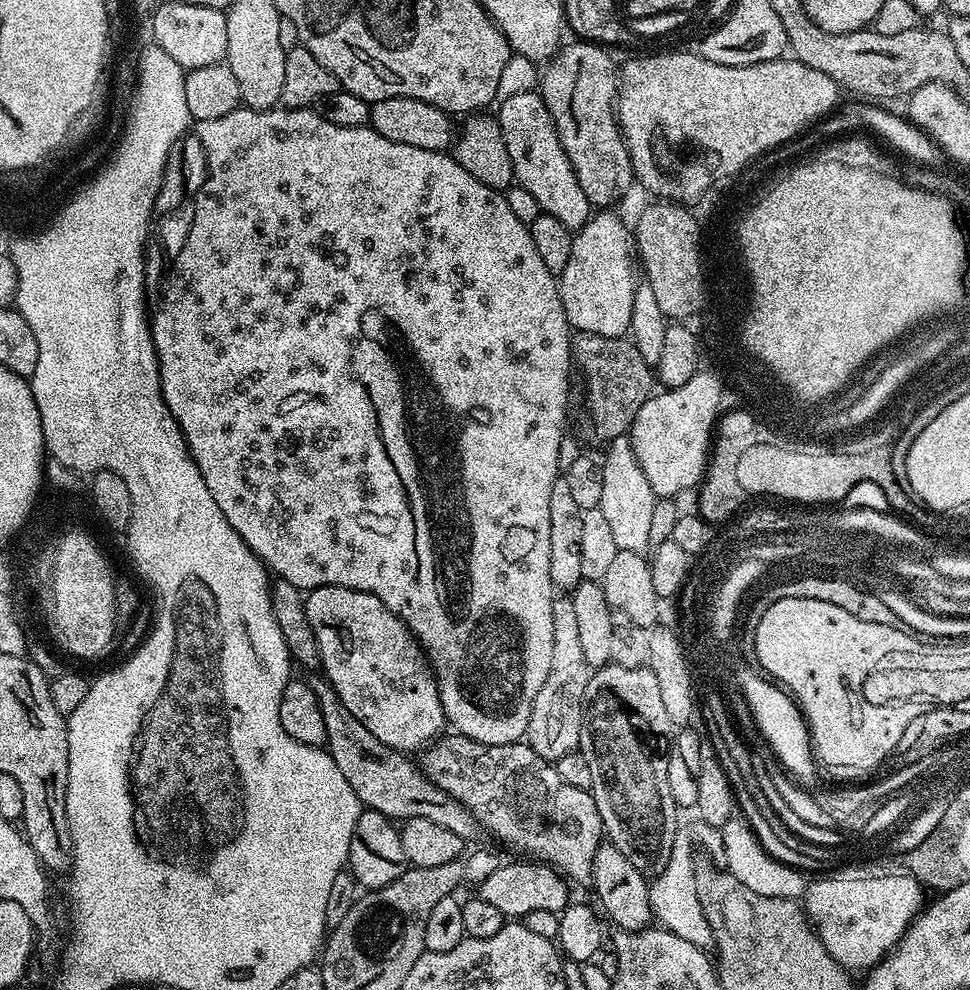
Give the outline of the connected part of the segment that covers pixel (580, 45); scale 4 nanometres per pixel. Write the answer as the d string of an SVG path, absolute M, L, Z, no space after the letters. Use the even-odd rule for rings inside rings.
M591 42L565 43L538 76L538 91L554 118L562 150L574 166L578 186L593 206L616 206L634 188L632 163L624 135L616 123L614 97L618 92L618 64L608 57L607 47Z

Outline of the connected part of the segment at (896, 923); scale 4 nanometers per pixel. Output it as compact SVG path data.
M889 870L885 880L863 881L833 881L827 882L824 878L816 878L804 889L802 907L809 924L816 929L816 937L826 946L830 958L838 962L845 970L853 973L863 973L880 963L893 948L907 934L909 924L920 915L925 907L925 889L914 876L905 874L903 871Z

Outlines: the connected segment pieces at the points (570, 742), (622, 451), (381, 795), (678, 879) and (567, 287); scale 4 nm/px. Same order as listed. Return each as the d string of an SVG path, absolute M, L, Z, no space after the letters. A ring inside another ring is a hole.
M557 595L552 602L552 613L554 614L554 655L550 657L550 674L546 674L546 682L542 682L542 690L538 690L538 698L534 698L526 733L526 743L542 759L549 762L560 760L564 755L577 751L580 747L584 691L590 675L586 658L583 658L571 595Z
M627 433L610 440L607 448L606 458L601 463L602 496L599 508L609 523L619 551L644 552L651 545L651 536L654 536L651 515L657 497L653 494L653 488L646 474L642 473L642 468L637 464L631 437Z
M312 674L306 682L310 690L314 690L314 698L318 698L318 710L322 710L322 723L326 726L328 739L326 751L334 758L334 766L342 770L342 778L350 782L350 790L367 811L387 816L393 822L403 822L414 818L430 818L430 822L438 822L438 826L446 826L446 830L454 830L458 838L472 842L478 833L476 820L446 790L438 790L430 778L426 778L415 763L412 764L407 755L397 752L395 748L386 746L346 710L346 702L338 698L334 686L323 675Z
M684 828L677 829L674 846L671 847L667 866L655 877L649 888L652 913L655 919L668 931L678 934L686 942L708 950L714 946L713 934L706 916L702 913L701 902L697 892L697 865L694 866L694 836Z
M597 211L581 228L575 229L570 258L566 270L558 273L558 283L562 310L576 332L624 338L631 326L638 268L634 263L633 233L612 212L615 211Z

